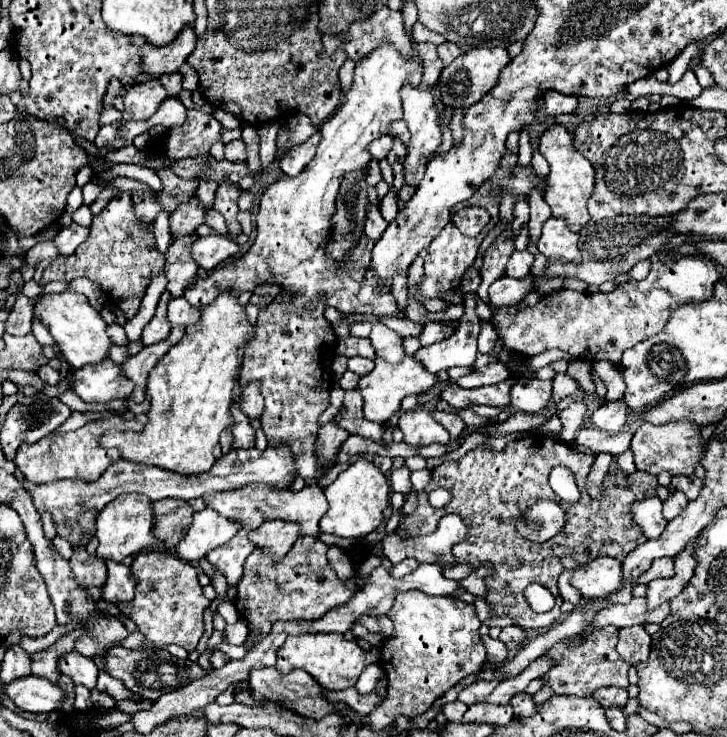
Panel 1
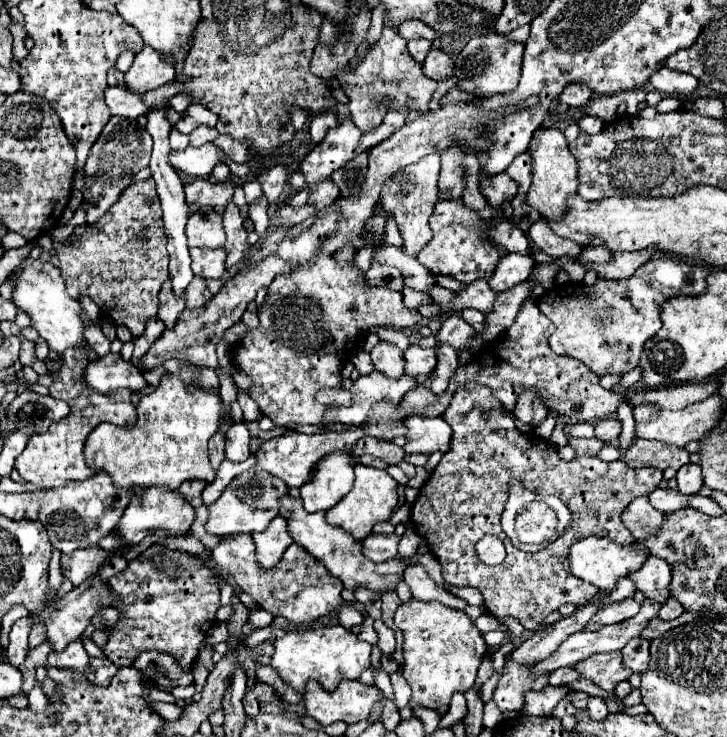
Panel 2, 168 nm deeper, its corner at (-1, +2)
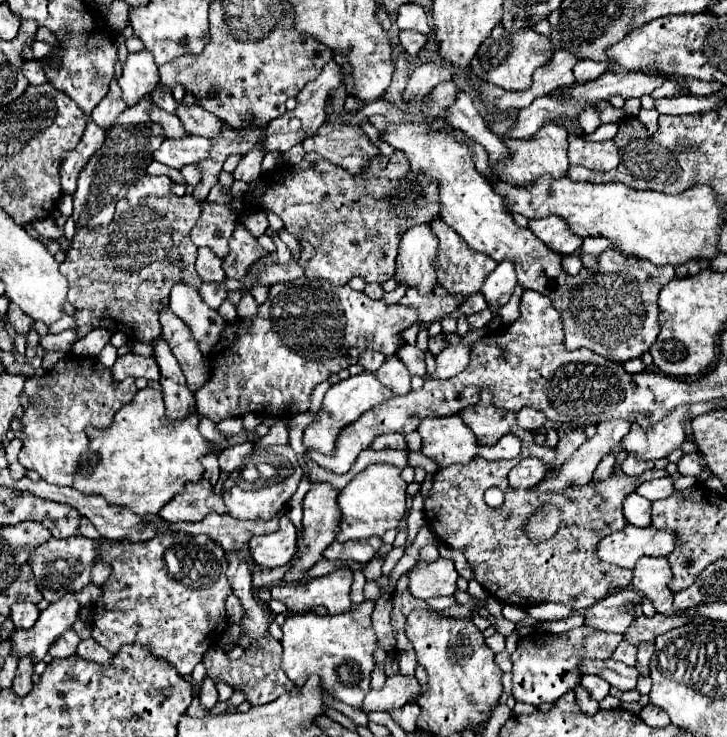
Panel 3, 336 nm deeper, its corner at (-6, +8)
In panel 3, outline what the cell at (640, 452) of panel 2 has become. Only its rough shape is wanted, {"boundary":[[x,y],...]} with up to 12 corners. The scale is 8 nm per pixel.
{"boundary":[[635,456],[623,460],[621,470],[639,476],[651,468],[665,468],[667,458],[641,462]]}

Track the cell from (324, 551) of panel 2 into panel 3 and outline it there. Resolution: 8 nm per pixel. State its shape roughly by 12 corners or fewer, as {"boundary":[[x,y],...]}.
{"boundary":[[453,560],[413,568],[409,588],[415,598],[453,596]]}

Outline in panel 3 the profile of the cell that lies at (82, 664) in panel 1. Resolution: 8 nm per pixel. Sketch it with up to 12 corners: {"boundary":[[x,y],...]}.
{"boundary":[[69,630],[49,648],[53,658],[69,658],[75,654],[79,636]]}

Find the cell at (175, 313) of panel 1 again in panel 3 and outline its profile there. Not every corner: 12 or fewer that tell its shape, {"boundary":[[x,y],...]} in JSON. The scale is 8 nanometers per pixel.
{"boundary":[[205,282],[199,288],[201,300],[209,308],[225,302],[225,282]]}

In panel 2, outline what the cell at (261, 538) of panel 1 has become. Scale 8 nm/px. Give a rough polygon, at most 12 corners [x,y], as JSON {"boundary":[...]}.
{"boundary":[[276,516],[252,534],[256,560],[264,568],[280,562],[292,544],[286,520]]}

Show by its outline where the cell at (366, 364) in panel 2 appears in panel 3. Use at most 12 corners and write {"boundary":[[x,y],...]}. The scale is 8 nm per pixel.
{"boundary":[[365,350],[359,364],[367,372],[377,372],[385,362],[385,354]]}

